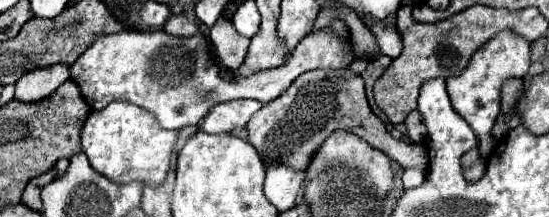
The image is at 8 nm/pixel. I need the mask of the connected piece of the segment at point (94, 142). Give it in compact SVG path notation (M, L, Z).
M113 101L103 111L91 111L81 135L83 151L87 153L91 167L121 185L131 181L141 181L145 185L163 183L175 139L177 133L161 129L149 111L123 101Z

